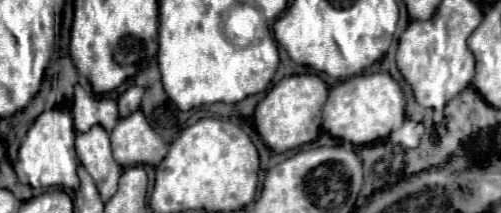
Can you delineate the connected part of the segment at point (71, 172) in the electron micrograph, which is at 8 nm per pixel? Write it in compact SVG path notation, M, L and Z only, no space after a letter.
M60 108L46 110L42 112L32 128L28 130L20 154L18 154L18 168L22 170L34 188L49 188L59 186L63 188L78 188L78 176L76 176L76 152L74 152L74 124L72 124L72 114Z

